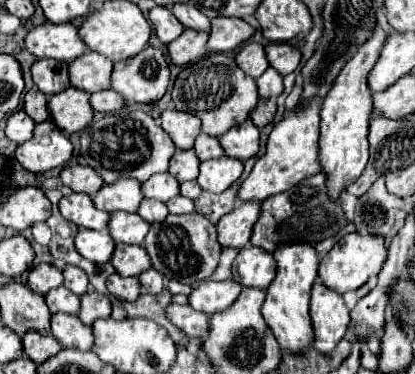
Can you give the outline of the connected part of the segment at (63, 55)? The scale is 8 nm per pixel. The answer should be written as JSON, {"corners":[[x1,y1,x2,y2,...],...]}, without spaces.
{"corners":[[42,23,24,37,26,49,36,57,50,57,64,63,84,55,88,47,78,41,78,29,72,23]]}

